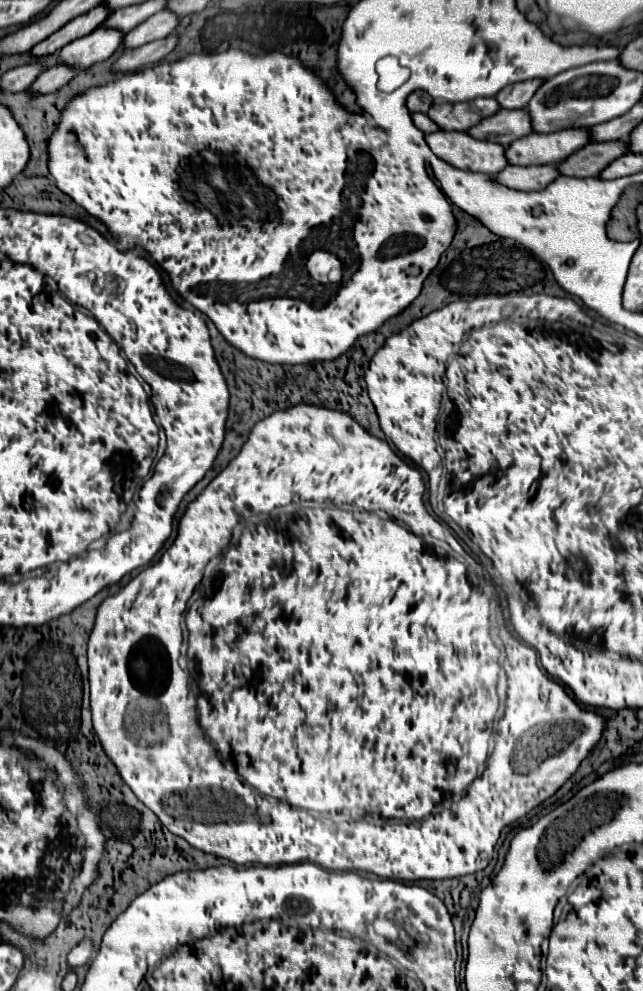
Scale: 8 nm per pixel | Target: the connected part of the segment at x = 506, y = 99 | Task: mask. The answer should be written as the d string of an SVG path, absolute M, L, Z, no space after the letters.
M522 81L508 85L496 93L496 101L502 109L524 109L532 95L536 93L536 89L540 87L540 83L544 81Z

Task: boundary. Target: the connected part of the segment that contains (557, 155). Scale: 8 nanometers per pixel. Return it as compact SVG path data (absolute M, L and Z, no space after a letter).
M564 129L556 133L530 133L506 149L508 165L558 165L564 157L588 143L588 129Z

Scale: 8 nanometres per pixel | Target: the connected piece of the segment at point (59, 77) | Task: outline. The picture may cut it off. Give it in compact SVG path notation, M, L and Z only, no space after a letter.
M58 63L54 67L46 69L44 73L40 73L40 77L36 77L32 87L28 87L28 93L30 93L30 97L38 97L38 95L46 95L46 93L56 93L74 75L78 75L76 69Z

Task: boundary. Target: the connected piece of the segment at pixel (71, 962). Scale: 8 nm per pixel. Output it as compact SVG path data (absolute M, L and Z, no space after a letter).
M84 939L82 943L78 943L70 953L68 953L68 967L70 969L76 969L84 963L90 961L90 955L92 955L92 943L88 939Z

